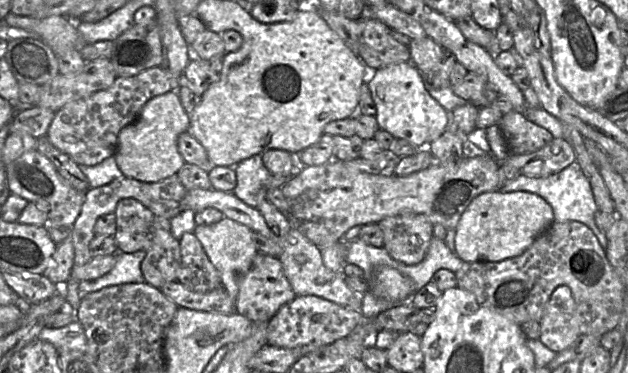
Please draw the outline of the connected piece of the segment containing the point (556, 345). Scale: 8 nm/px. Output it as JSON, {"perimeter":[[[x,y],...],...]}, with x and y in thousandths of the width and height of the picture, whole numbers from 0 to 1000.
{"perimeter":[[[903,767],[887,769],[873,804],[860,855],[858,912],[876,938],[890,946],[911,925],[920,890],[909,874],[916,812]]]}

